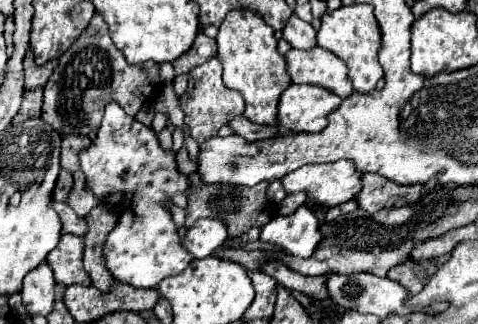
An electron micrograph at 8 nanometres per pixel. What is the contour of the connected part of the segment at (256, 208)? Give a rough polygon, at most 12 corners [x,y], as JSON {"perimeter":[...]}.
{"perimeter":[[190,174],[186,226],[218,218],[236,238],[274,216],[268,182],[204,184]]}

